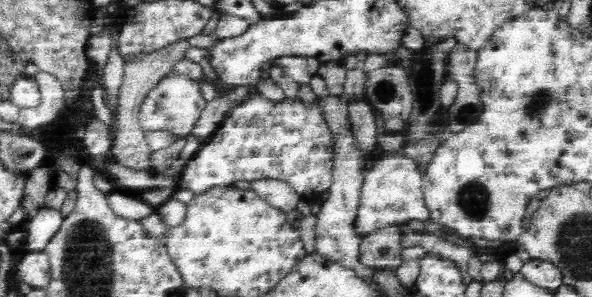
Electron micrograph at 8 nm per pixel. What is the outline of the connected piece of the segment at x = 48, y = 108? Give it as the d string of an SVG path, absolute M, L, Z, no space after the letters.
M38 72L35 80L40 90L38 105L31 110L20 110L17 120L25 132L45 131L45 126L51 126L64 108L63 89L51 74Z

